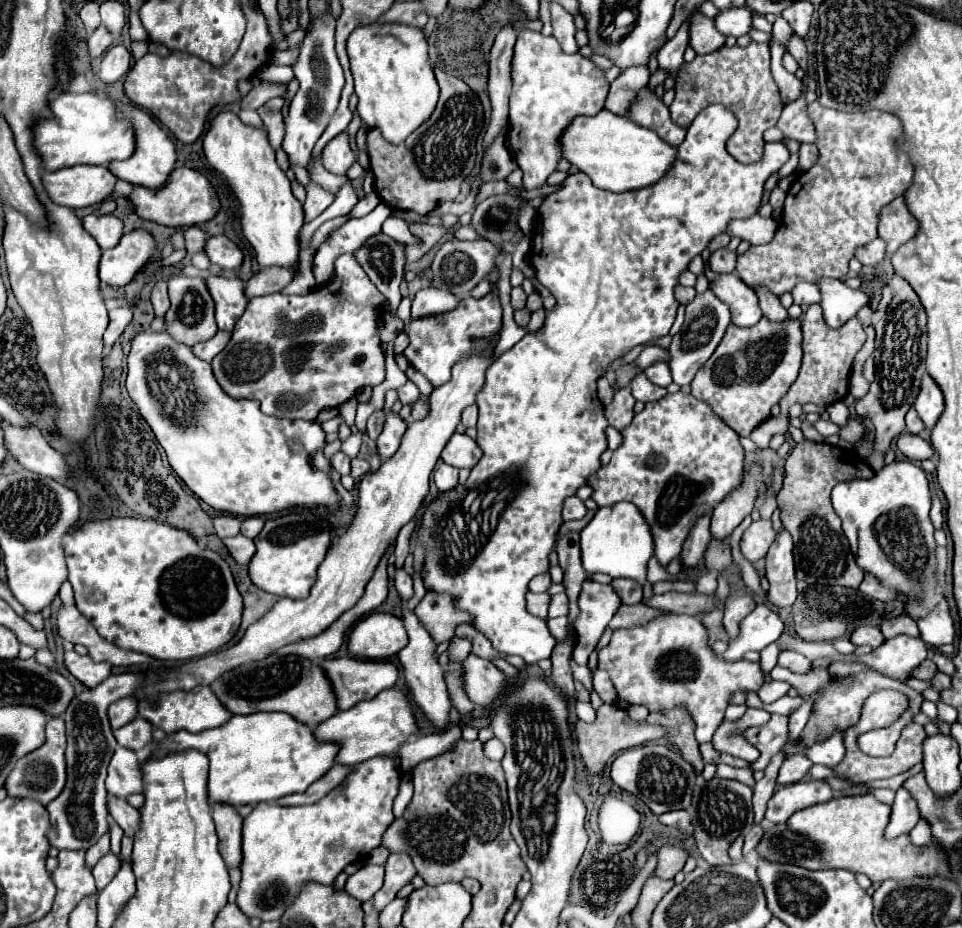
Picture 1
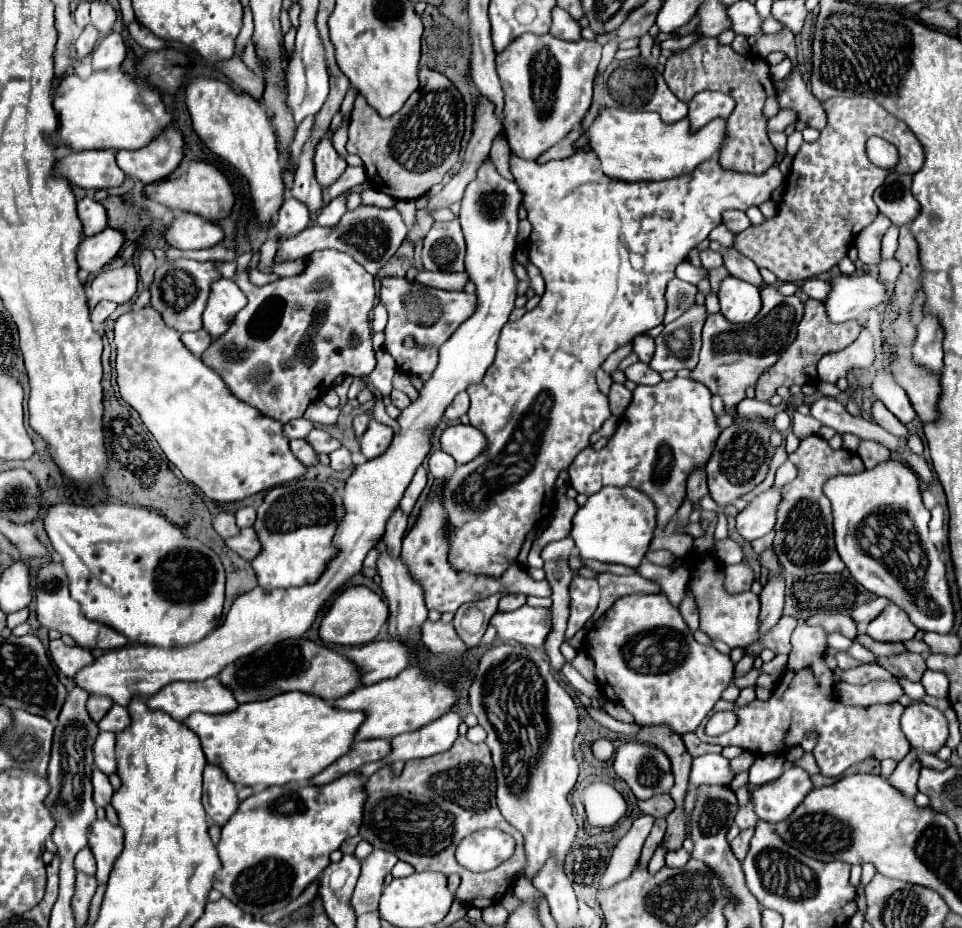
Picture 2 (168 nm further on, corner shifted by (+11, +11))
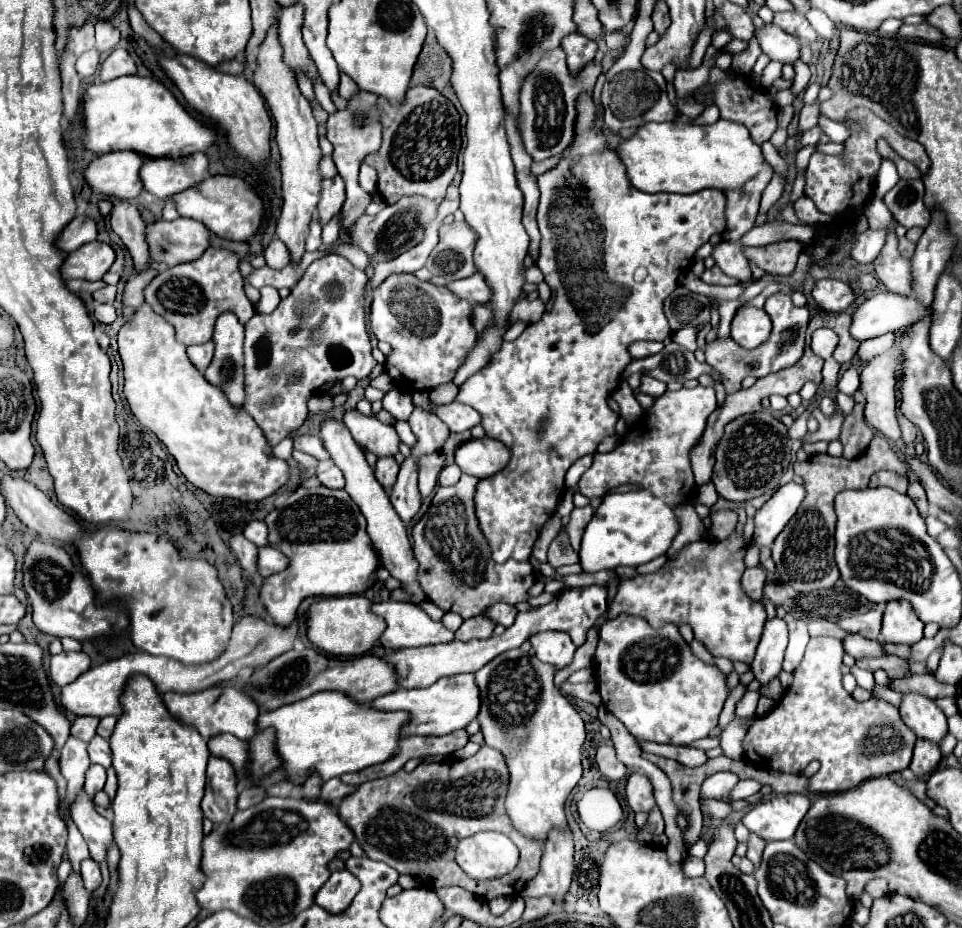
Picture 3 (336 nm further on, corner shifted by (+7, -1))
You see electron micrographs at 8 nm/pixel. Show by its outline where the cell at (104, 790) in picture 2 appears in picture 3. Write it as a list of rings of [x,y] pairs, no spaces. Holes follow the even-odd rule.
[[[92,764],[86,772],[86,780],[84,780],[84,788],[90,796],[94,796],[98,790],[104,788],[106,782],[106,770],[100,764]]]

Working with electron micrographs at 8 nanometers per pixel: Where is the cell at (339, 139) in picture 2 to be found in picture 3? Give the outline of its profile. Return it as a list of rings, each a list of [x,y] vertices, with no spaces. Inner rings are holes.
[[[340,72],[339,95],[346,100],[350,100],[358,91],[359,88],[355,82],[346,74]]]

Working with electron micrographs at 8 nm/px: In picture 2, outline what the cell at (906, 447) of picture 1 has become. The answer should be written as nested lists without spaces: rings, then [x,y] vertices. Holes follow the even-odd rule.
[[[878,400],[872,404],[872,416],[874,416],[874,422],[880,424],[890,434],[894,434],[898,438],[908,438],[908,428],[884,404],[880,404]]]

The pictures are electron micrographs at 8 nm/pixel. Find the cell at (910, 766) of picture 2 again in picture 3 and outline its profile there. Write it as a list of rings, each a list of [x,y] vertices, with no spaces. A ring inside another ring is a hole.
[[[920,738],[920,740],[916,740],[916,748],[914,748],[914,756],[912,756],[910,770],[912,770],[916,776],[930,774],[930,772],[936,770],[940,758],[942,758],[942,754],[940,754],[940,744]]]

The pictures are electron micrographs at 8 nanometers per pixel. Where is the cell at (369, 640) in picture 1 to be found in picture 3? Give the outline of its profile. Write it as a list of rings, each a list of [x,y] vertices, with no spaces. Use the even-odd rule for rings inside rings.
[[[336,596],[336,598],[324,598],[324,600],[314,602],[306,610],[306,636],[308,636],[308,640],[316,648],[334,650],[336,654],[332,654],[332,656],[362,656],[362,654],[366,654],[378,642],[380,632],[384,632],[384,620],[380,620],[380,616],[372,616],[370,606],[372,606],[370,600],[364,596]]]

